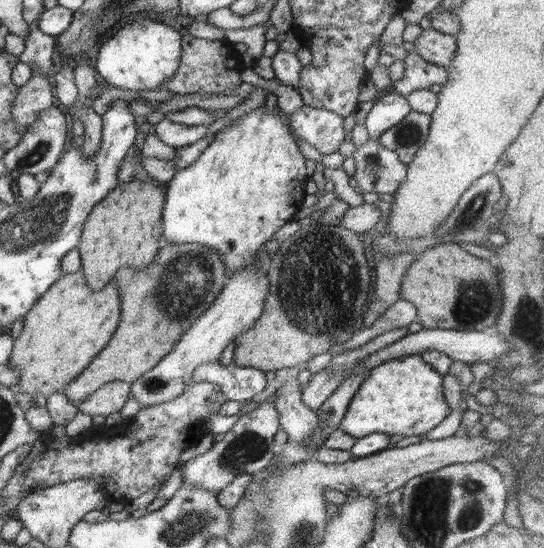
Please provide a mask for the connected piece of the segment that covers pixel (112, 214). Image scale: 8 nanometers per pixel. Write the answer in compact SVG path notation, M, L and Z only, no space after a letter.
M150 177L147 182L119 182L93 206L77 248L81 254L80 271L94 291L108 284L124 265L142 269L154 260L163 245L161 218L165 198L166 185Z

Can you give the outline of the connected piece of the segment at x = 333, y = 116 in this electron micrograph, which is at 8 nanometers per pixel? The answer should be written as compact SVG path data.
M306 106L299 108L289 115L291 130L304 142L308 142L320 152L320 154L332 154L338 151L338 146L344 142L346 131L344 130L344 117L330 111L319 110Z

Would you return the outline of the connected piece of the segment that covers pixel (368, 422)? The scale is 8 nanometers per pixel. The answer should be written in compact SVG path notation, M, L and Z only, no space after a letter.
M404 355L370 369L339 428L357 440L375 433L419 436L436 428L451 412L443 394L443 376L420 355Z

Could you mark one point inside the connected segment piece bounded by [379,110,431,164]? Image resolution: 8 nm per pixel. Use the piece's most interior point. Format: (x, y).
(406, 137)

